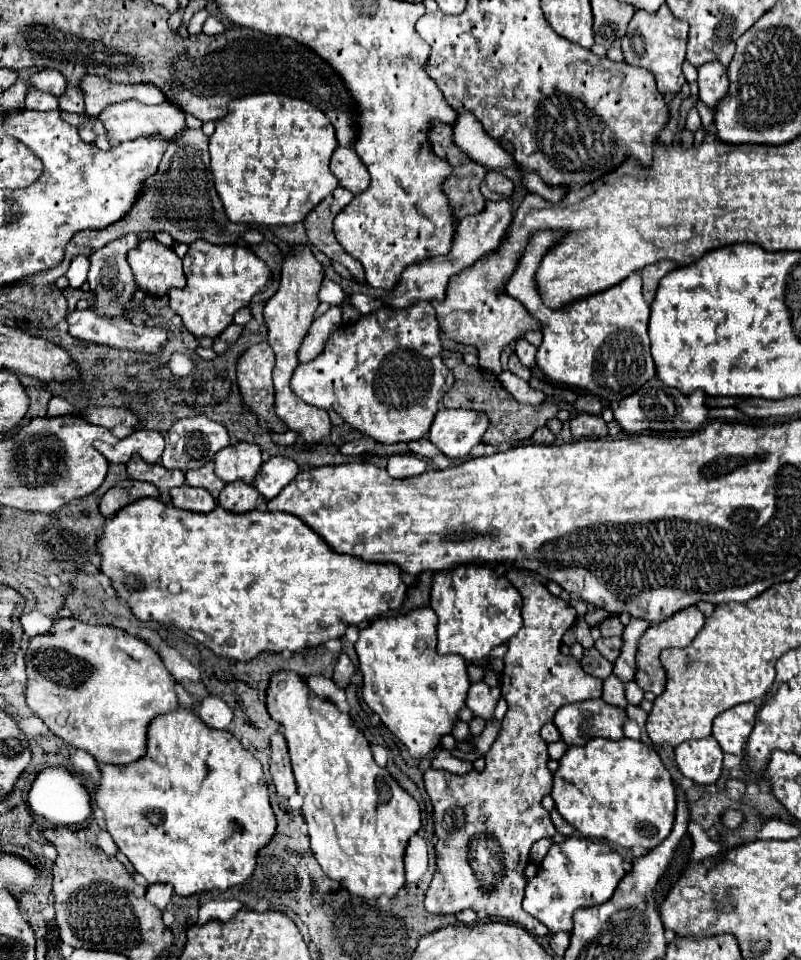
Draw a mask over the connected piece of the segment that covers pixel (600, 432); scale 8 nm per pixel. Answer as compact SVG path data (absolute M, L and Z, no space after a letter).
M577 414L571 418L571 432L575 438L603 438L607 436L607 424L601 416Z

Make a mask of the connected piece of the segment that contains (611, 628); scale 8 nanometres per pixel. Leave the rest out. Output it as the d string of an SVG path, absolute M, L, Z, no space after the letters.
M609 616L599 624L599 630L601 630L601 636L621 636L625 626L621 624L619 616Z

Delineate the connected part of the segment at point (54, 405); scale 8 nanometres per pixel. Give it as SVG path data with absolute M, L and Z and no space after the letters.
M51 398L47 416L65 416L65 414L73 414L73 406L63 398Z

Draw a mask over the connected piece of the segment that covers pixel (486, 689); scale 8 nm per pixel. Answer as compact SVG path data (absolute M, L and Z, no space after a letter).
M475 682L475 684L471 684L471 688L469 688L469 692L467 692L465 706L467 706L475 716L479 716L479 718L483 718L483 720L491 720L499 696L501 696L499 688L491 688L491 686L487 686L485 682Z

